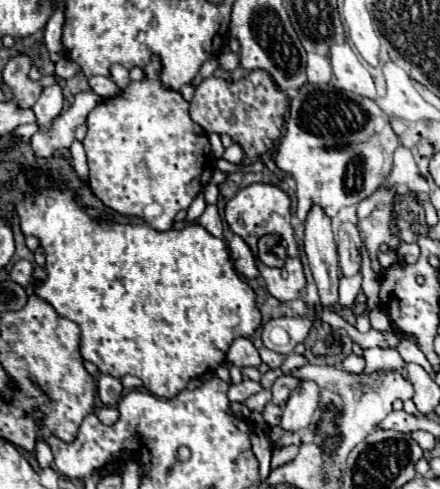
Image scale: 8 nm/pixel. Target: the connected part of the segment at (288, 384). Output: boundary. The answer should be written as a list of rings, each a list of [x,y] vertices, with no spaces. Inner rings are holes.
[[[281,375],[281,377],[277,377],[275,383],[273,383],[273,389],[271,389],[273,391],[273,403],[279,405],[279,407],[285,407],[291,391],[295,387],[299,387],[299,383],[301,383],[301,379],[297,379],[293,375]]]

